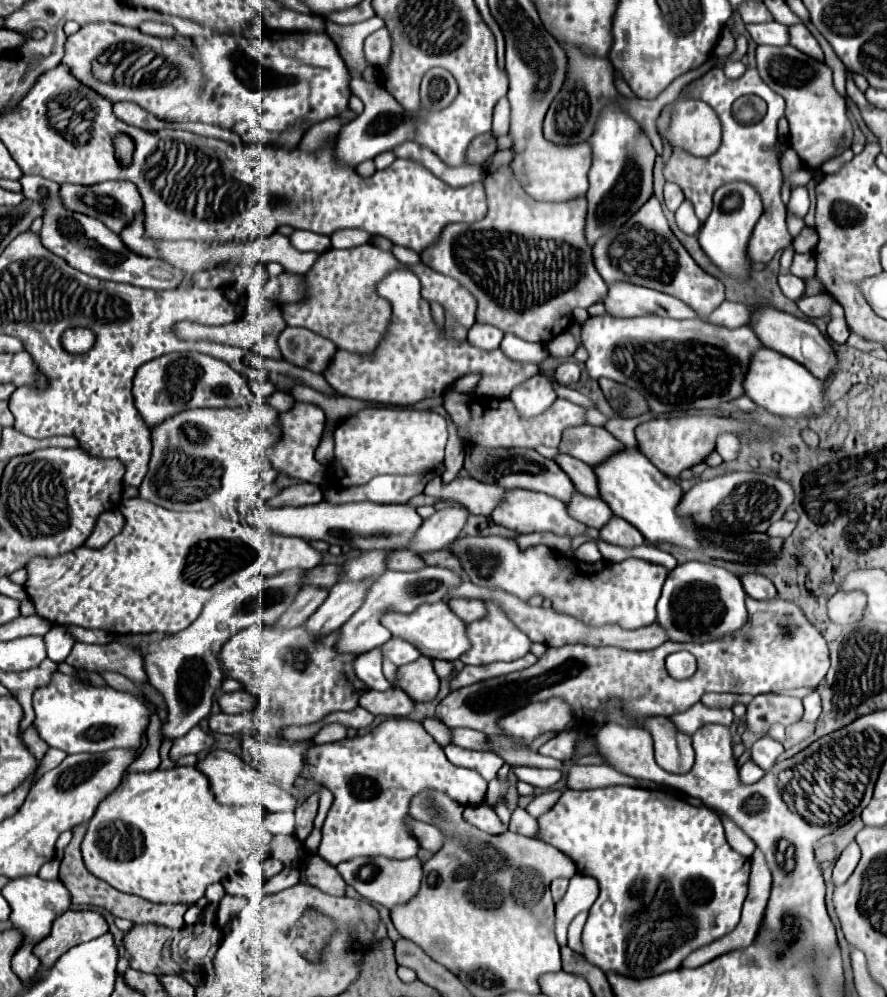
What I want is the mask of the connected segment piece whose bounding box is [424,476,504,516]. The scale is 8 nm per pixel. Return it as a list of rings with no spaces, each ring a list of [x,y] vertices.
[[[436,476],[426,484],[424,494],[466,506],[472,514],[490,516],[500,496],[504,494],[504,488],[496,484],[484,484],[472,478],[456,478],[450,484],[444,484],[440,476]]]

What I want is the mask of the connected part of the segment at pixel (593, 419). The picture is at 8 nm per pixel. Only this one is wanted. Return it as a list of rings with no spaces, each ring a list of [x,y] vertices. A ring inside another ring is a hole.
[[[584,408],[586,412],[586,422],[592,424],[592,426],[604,426],[604,422],[608,420],[602,412],[598,412],[596,408]]]

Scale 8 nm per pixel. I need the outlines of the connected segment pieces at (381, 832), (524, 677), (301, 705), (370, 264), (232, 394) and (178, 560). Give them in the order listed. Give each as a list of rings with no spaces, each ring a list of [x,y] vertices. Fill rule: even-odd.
[[[390,718],[364,736],[310,746],[304,754],[300,776],[314,780],[334,794],[318,848],[318,856],[332,866],[354,856],[416,856],[420,846],[408,832],[404,818],[408,816],[412,796],[426,788],[446,792],[464,806],[482,802],[486,796],[486,780],[476,770],[450,764],[444,748],[434,742],[420,722],[410,718]]]
[[[780,596],[770,600],[746,598],[746,610],[748,624],[744,624],[744,628],[704,644],[668,640],[648,652],[634,652],[616,646],[588,646],[580,642],[560,648],[550,646],[538,662],[526,670],[450,692],[436,706],[436,718],[440,718],[448,728],[472,728],[484,734],[500,734],[496,722],[530,702],[544,702],[552,696],[560,696],[572,706],[580,724],[590,724],[594,712],[600,710],[608,698],[618,698],[622,706],[614,712],[612,722],[636,726],[638,720],[648,716],[672,716],[684,712],[700,702],[704,692],[756,696],[802,686],[816,688],[830,668],[830,656],[824,636],[806,620],[804,612],[794,602],[782,600]],[[680,650],[688,650],[698,662],[698,670],[686,680],[674,680],[664,666],[666,656]]]
[[[254,624],[254,626],[246,628],[246,630],[236,632],[228,642],[224,642],[224,646],[222,646],[220,652],[218,652],[218,660],[220,660],[220,664],[222,664],[224,676],[226,676],[226,678],[232,678],[232,680],[238,680],[238,682],[244,686],[246,692],[250,692],[250,694],[254,694],[254,696],[262,694],[264,690],[266,690],[268,694],[280,694],[280,726],[278,726],[278,736],[280,736],[280,730],[282,730],[284,726],[288,726],[288,724],[294,724],[294,726],[312,724],[312,722],[324,718],[328,712],[336,712],[336,710],[354,710],[354,708],[358,706],[360,696],[368,690],[368,686],[366,686],[366,684],[356,676],[356,672],[354,672],[354,660],[356,660],[356,656],[352,656],[352,654],[344,654],[344,656],[340,656],[340,652],[336,652],[336,638],[338,638],[338,636],[340,636],[340,630],[336,630],[336,632],[328,634],[328,636],[316,638],[316,636],[312,636],[310,632],[306,632],[304,628],[300,628],[300,626],[298,626],[298,628],[280,628],[280,626]]]
[[[370,242],[350,250],[330,248],[324,254],[320,254],[318,262],[306,274],[308,296],[304,298],[304,302],[286,304],[282,308],[284,320],[288,326],[308,328],[332,340],[340,350],[370,354],[378,346],[392,316],[390,302],[380,298],[374,286],[388,272],[400,266],[404,268],[404,264],[400,264],[392,252],[380,250]]]
[[[172,352],[138,368],[134,378],[134,398],[144,422],[154,428],[166,418],[190,408],[236,408],[254,400],[248,382],[226,362],[200,352]]]
[[[142,498],[124,500],[120,512],[126,516],[126,526],[106,546],[98,550],[80,546],[76,552],[54,558],[34,556],[26,564],[28,578],[22,586],[36,608],[36,616],[50,620],[52,624],[98,628],[116,636],[150,632],[176,634],[198,618],[202,604],[234,582],[256,574],[272,576],[290,568],[310,570],[322,560],[322,552],[314,550],[302,538],[280,536],[246,524],[234,524],[208,512],[174,512]]]

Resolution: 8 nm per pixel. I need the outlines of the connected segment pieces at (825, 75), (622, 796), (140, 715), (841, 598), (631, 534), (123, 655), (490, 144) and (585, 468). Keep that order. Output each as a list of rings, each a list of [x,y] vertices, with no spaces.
[[[758,46],[756,62],[760,78],[786,100],[786,118],[790,124],[790,146],[808,168],[816,168],[836,150],[838,142],[850,146],[852,126],[846,116],[846,102],[832,84],[832,70],[794,46]]]
[[[608,786],[608,788],[596,788],[596,790],[564,790],[560,800],[546,814],[538,816],[536,820],[538,820],[538,836],[536,836],[538,840],[558,848],[564,854],[568,854],[576,862],[580,874],[586,874],[586,876],[592,876],[598,880],[600,896],[590,908],[582,940],[584,940],[584,958],[588,962],[592,962],[594,966],[602,968],[604,972],[614,970],[614,972],[620,972],[622,976],[628,976],[628,978],[658,976],[662,972],[670,972],[670,970],[680,968],[682,960],[690,952],[726,936],[728,932],[732,932],[736,928],[736,924],[740,920],[742,902],[744,902],[746,892],[748,892],[750,860],[740,856],[738,852],[734,852],[728,846],[728,842],[724,838],[722,822],[714,810],[710,810],[706,806],[690,806],[688,802],[684,802],[684,800],[664,792],[664,790],[646,790],[646,788],[638,786]]]
[[[56,672],[52,676],[50,686],[34,692],[34,710],[36,710],[34,728],[38,736],[48,746],[64,750],[66,754],[106,752],[112,748],[130,748],[130,746],[138,748],[142,732],[146,730],[150,720],[150,710],[144,704],[144,700],[126,692],[112,690],[110,686],[96,690],[96,686],[74,682],[74,676],[66,676],[62,672]]]
[[[860,590],[852,592],[836,592],[828,600],[828,616],[836,624],[848,624],[858,622],[866,608],[866,594]]]
[[[612,516],[612,520],[608,520],[600,528],[600,538],[604,542],[610,542],[616,546],[640,546],[640,544],[644,544],[644,536],[630,522],[624,522],[618,516]]]
[[[76,642],[70,656],[70,666],[86,672],[118,672],[130,678],[132,682],[148,682],[146,670],[144,670],[144,658],[136,648],[120,644],[120,642],[110,642],[102,646],[90,646],[90,644],[80,644]]]
[[[488,132],[488,134],[472,140],[472,144],[468,146],[468,152],[466,152],[466,160],[468,160],[468,164],[482,164],[494,152],[496,152],[496,138],[494,138],[494,134]]]
[[[558,454],[556,464],[560,464],[560,468],[568,474],[568,478],[572,480],[572,484],[578,492],[582,492],[586,496],[598,496],[598,480],[596,480],[594,470],[588,464],[580,462],[568,454]]]

